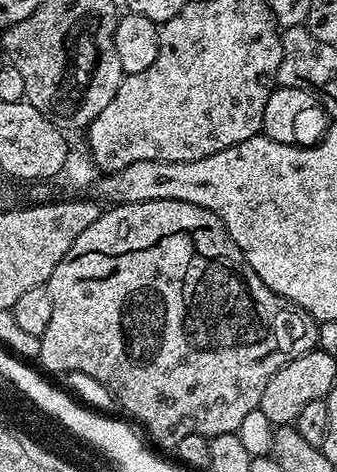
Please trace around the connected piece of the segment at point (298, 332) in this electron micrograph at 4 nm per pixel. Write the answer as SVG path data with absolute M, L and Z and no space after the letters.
M153 200L107 207L100 214L100 218L96 218L96 222L92 222L92 226L88 226L88 230L84 230L84 234L80 234L76 242L72 242L72 250L68 250L68 254L60 258L56 270L52 270L44 286L48 294L52 294L52 318L48 321L48 330L44 330L40 338L42 345L36 357L37 363L47 373L83 372L85 379L90 382L95 376L102 376L101 387L108 390L111 397L122 392L126 400L134 400L134 396L138 396L138 384L142 384L142 380L154 380L154 404L146 404L146 400L142 400L142 404L138 404L138 408L134 408L130 416L135 421L143 420L146 423L147 430L154 435L155 445L163 444L170 450L177 449L178 443L188 438L188 434L211 437L225 432L237 432L248 414L259 411L258 403L264 394L264 386L268 386L268 381L272 379L272 374L276 374L276 370L280 370L288 362L315 351L318 343L318 324L314 317L264 286L256 270L248 266L240 246L232 242L224 222L216 218L212 210L201 208L192 202Z

